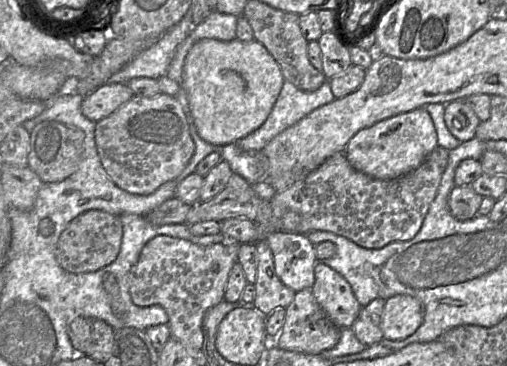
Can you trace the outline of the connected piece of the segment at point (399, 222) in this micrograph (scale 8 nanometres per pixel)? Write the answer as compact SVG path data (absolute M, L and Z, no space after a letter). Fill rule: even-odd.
M437 146L416 170L397 179L385 181L373 179L357 171L347 161L344 153L336 153L290 188L276 192L270 200L270 221L256 225L262 229L262 238L275 232L307 235L313 231L325 231L346 237L366 249L380 249L391 242L411 240L419 232L435 198L448 164L449 152L450 150Z

